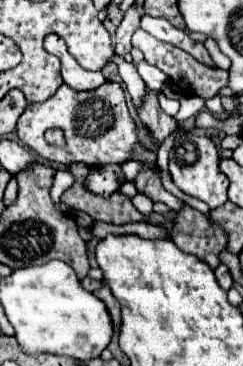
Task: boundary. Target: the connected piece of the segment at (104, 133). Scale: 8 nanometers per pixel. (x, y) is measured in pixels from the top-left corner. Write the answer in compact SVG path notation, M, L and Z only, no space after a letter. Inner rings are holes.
M107 81L93 93L71 91L71 87L61 85L55 95L43 103L27 105L25 113L17 121L17 137L39 157L59 163L73 165L85 163L89 167L107 165L107 163L125 163L133 145L137 143L137 127L129 115L125 93L119 83ZM47 129L61 129L65 135L63 147L53 147L45 141Z

